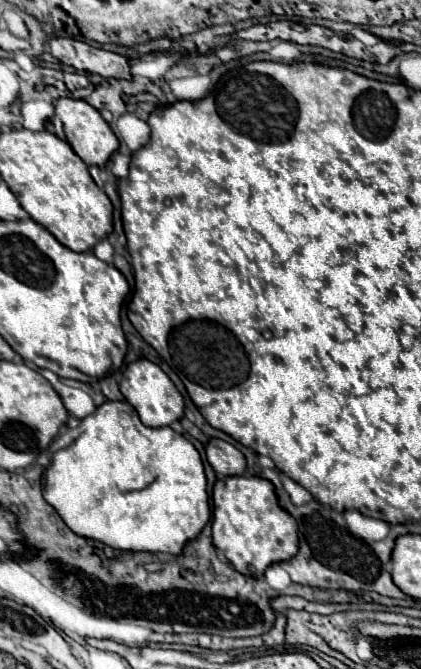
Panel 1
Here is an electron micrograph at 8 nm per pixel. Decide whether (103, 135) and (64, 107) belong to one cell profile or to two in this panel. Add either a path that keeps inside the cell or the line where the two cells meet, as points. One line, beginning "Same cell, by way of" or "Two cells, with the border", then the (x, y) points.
Same cell, by way of (94, 136), (88, 128)

